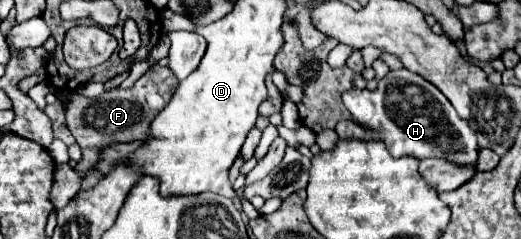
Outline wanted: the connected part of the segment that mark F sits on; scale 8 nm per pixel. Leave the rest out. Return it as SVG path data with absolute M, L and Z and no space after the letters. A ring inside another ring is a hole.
M154 66L130 90L116 88L100 98L86 98L76 92L70 94L70 102L66 104L64 112L66 112L66 124L72 132L72 136L76 138L78 146L82 148L82 160L76 166L78 172L86 174L86 178L82 180L82 188L94 186L94 182L100 182L104 178L92 170L92 164L98 160L100 150L110 146L116 138L132 138L132 140L146 138L150 122L170 102L170 98L172 98L170 90L176 84L178 84L178 80L168 68Z

